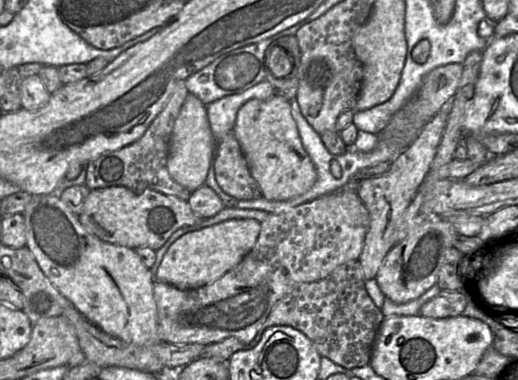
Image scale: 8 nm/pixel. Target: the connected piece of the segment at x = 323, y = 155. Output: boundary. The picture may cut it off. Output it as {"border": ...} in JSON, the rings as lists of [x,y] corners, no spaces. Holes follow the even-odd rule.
{"border":[[[296,97],[294,98],[294,101],[296,107],[291,108],[292,116],[296,122],[301,142],[315,165],[317,178],[320,177],[322,181],[327,179],[327,173],[328,171],[331,171],[330,164],[334,162],[335,155],[332,155],[326,149],[321,139],[321,135],[318,134],[305,119]],[[326,164],[328,164],[328,170],[325,170]]]}

